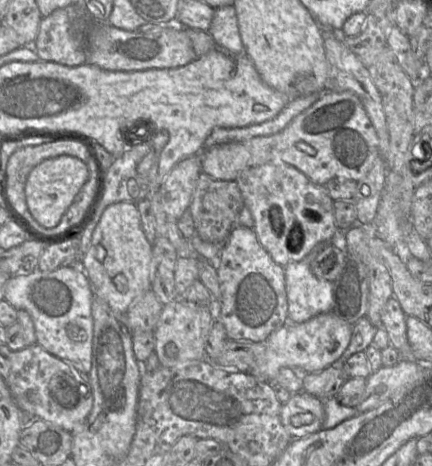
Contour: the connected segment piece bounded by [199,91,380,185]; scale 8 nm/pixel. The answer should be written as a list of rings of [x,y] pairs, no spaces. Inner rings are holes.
[[[351,91],[323,92],[321,97],[315,103],[313,103],[309,108],[297,115],[282,131],[276,134],[270,136],[257,136],[246,141],[229,142],[225,144],[215,145],[209,149],[202,150],[202,152],[200,152],[199,155],[201,157],[202,172],[215,180],[235,181],[238,175],[246,169],[261,166],[267,163],[283,163],[295,167],[305,176],[307,176],[307,178],[311,182],[318,185],[326,185],[329,180],[334,178],[358,182],[371,170],[376,158],[380,157],[378,149],[378,137],[375,128],[373,127],[360,99]]]

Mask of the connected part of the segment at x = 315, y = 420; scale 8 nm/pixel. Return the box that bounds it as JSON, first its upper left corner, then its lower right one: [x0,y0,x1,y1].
[280,391,324,439]

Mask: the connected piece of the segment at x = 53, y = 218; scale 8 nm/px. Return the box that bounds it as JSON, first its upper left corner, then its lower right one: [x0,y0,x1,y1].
[25,155,88,229]

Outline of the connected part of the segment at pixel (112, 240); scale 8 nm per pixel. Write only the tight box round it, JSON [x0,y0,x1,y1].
[83,202,152,314]

